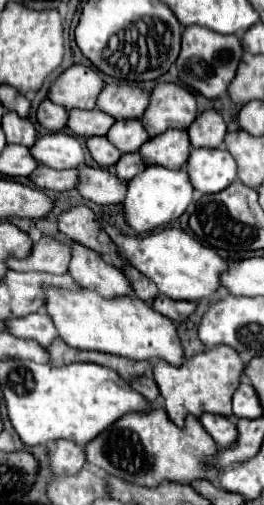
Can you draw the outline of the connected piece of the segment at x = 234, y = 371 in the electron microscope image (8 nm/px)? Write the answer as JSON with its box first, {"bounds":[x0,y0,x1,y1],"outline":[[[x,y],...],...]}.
{"bounds":[153,346,243,426],"outline":[[[213,346],[191,356],[189,360],[183,360],[181,366],[173,366],[165,360],[159,360],[153,366],[153,380],[165,400],[165,410],[169,420],[177,426],[183,426],[183,418],[187,414],[201,416],[203,412],[211,412],[211,414],[231,416],[231,396],[239,386],[241,372],[243,372],[243,362],[233,348]]]}

